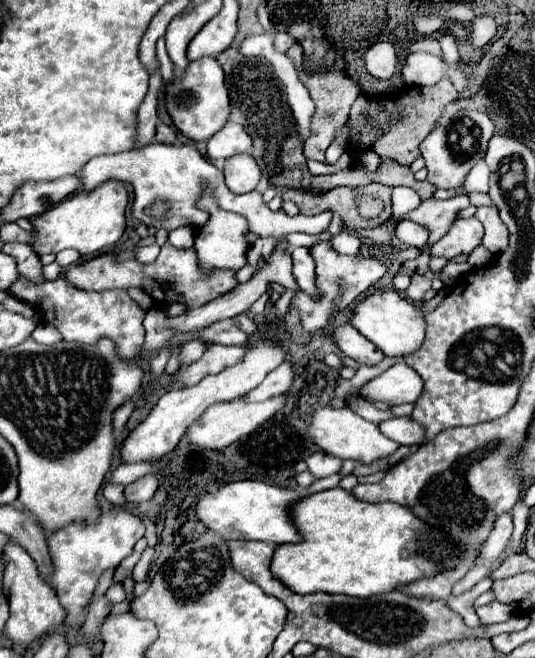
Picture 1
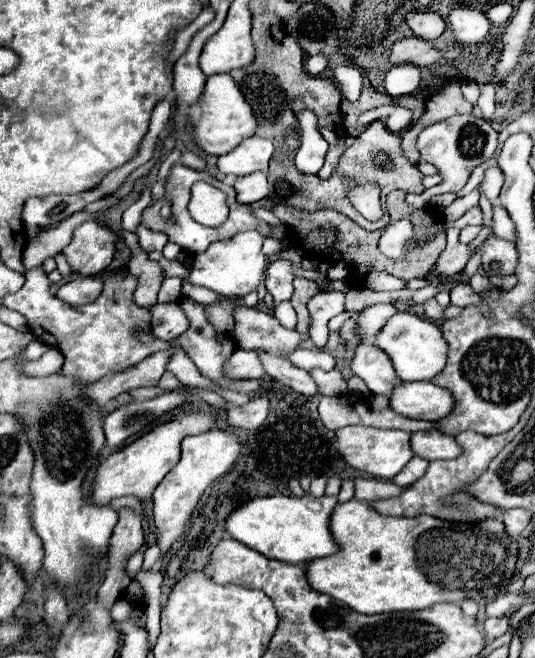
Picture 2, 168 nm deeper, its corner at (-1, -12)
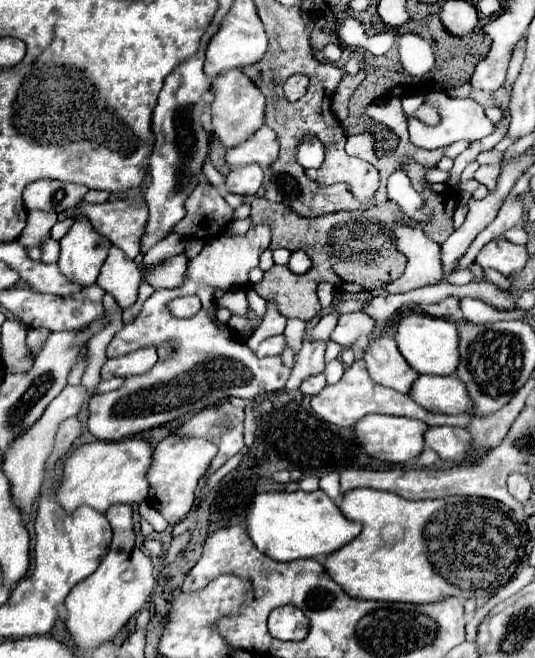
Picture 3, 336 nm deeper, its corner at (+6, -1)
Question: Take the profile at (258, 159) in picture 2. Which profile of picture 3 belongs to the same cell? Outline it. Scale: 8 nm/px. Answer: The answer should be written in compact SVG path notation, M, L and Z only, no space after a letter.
M260 127L252 137L226 151L226 163L230 167L246 163L258 163L262 167L268 167L276 161L276 157L278 157L278 139L270 127Z

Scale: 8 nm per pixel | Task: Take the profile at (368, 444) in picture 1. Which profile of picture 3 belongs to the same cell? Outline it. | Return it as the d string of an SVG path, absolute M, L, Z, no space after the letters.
M366 415L362 417L354 427L354 433L360 441L360 445L364 447L364 451L370 457L386 457L380 461L388 461L388 463L406 463L414 457L420 455L420 451L424 449L424 431L428 429L426 423L418 421L418 419L406 419L406 417L388 417L388 415Z

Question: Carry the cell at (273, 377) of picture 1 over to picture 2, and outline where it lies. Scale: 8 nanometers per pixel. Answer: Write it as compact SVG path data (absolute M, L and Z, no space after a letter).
M255 396L249 400L247 406L243 408L233 406L227 412L227 426L231 430L253 430L265 422L267 414L269 414L269 398Z

